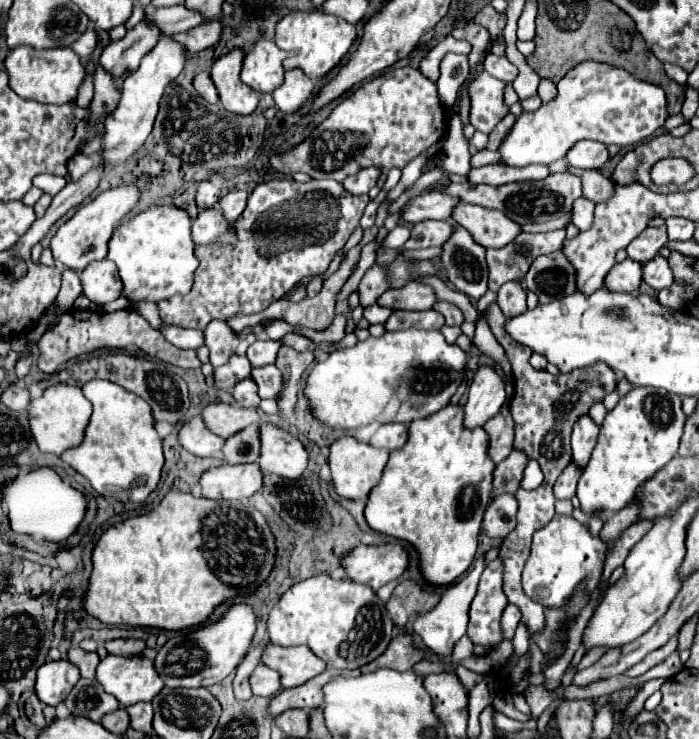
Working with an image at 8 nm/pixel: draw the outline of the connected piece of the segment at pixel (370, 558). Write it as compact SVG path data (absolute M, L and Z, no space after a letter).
M389 543L389 545L359 545L355 547L351 553L347 553L343 557L343 569L347 571L347 575L363 585L369 585L373 591L377 591L379 587L383 587L389 581L399 579L405 569L409 565L409 553L399 545L399 543Z

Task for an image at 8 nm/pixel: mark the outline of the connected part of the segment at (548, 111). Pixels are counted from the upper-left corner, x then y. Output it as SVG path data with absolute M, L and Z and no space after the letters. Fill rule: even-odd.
M585 61L571 69L557 83L557 97L533 113L521 113L499 145L501 163L525 167L531 163L549 165L563 159L565 153L581 139L615 143L619 147L635 145L653 135L667 119L665 91L637 81L631 73L605 63Z

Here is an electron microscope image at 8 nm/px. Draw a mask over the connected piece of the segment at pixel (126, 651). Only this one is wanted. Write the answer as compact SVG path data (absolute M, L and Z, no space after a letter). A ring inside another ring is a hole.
M113 639L113 641L105 643L105 649L107 649L107 653L113 653L113 655L133 657L133 655L141 655L143 653L145 643L137 641L137 639Z

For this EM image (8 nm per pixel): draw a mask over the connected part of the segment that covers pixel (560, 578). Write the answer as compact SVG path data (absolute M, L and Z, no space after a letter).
M555 515L543 529L533 535L531 555L523 569L523 591L543 607L565 609L573 589L579 583L589 585L593 591L599 583L605 563L605 543L593 537L589 527L581 525L571 515Z

